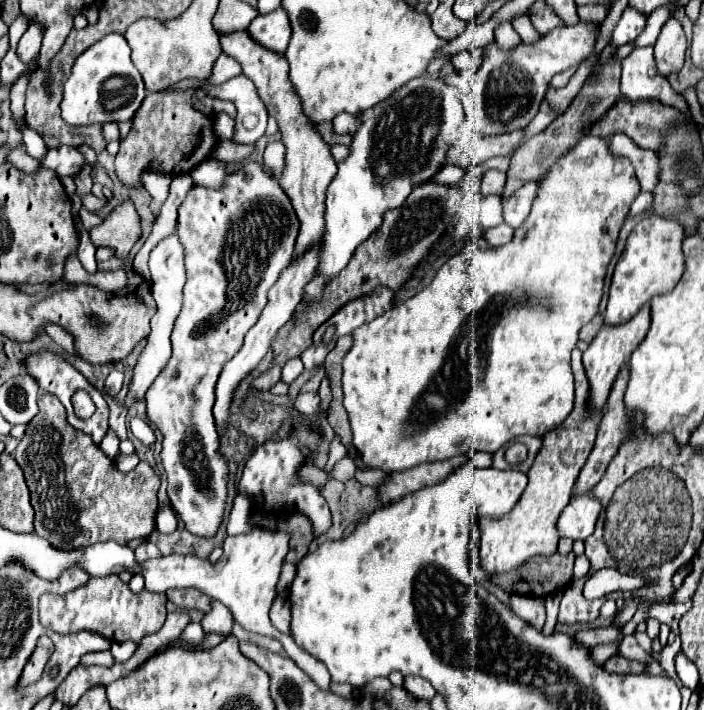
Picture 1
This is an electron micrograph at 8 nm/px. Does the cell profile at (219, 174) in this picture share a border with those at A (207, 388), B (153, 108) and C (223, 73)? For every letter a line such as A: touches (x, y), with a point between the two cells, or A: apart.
A: touches (213, 187)
B: touches (200, 163)
C: apart

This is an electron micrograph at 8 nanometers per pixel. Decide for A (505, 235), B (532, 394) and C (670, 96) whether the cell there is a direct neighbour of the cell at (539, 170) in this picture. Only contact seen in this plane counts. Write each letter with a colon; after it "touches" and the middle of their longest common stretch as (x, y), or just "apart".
A: apart
B: touches (563, 155)
C: touches (619, 78)

